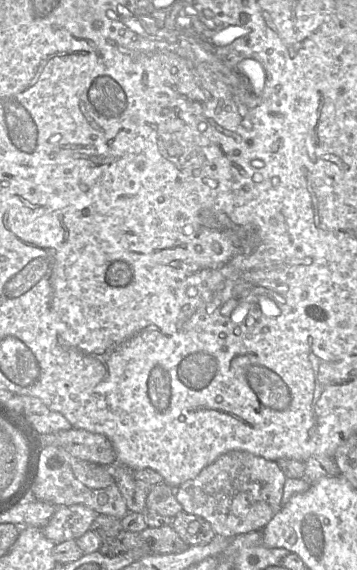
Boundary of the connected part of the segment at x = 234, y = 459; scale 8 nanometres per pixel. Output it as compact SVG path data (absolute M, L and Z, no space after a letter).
M231 451L220 456L197 477L176 488L175 497L183 511L207 520L216 534L232 538L240 534L262 531L282 508L286 479L287 477L275 461L245 451Z

